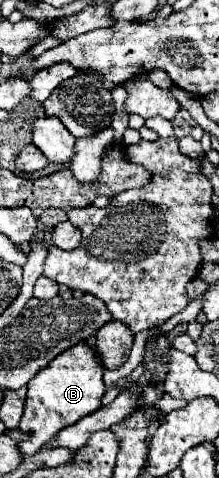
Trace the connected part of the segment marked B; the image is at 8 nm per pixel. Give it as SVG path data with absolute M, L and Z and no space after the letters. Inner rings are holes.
M81 342L61 352L57 360L49 362L49 368L43 368L37 376L33 376L33 380L29 380L25 412L19 424L19 430L23 434L29 434L29 438L17 442L19 452L23 456L39 452L47 442L51 442L57 436L57 432L71 426L73 422L79 422L83 416L89 416L101 406L105 384L103 384L103 368L99 368L97 362L99 360L93 346Z

